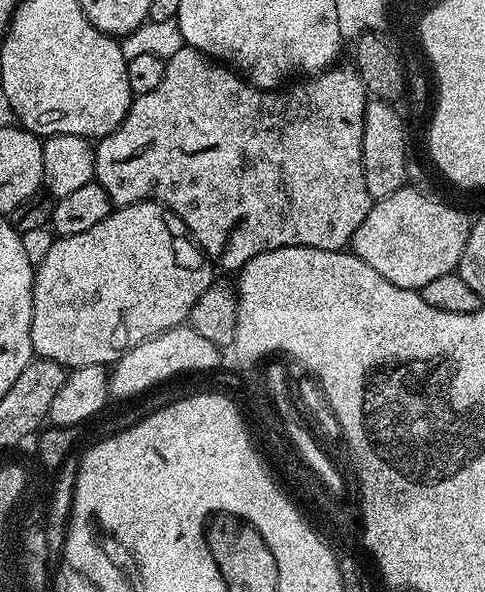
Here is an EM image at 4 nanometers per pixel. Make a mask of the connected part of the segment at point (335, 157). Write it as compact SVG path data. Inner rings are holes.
M183 46L167 57L159 86L155 86L151 94L136 97L121 125L111 134L96 141L93 153L95 182L103 186L103 190L107 190L109 200L117 208L126 208L127 205L138 204L141 200L156 200L164 208L170 208L184 222L185 229L196 240L198 248L218 269L226 268L229 274L236 273L247 262L251 262L255 254L263 254L276 248L303 246L332 252L348 249L355 230L359 230L359 222L367 218L375 201L367 190L367 178L363 178L363 118L367 103L365 83L358 76L356 67L341 67L326 68L323 72L293 82L298 84L290 83L280 90L262 90L254 88L226 65L214 62L199 50Z

